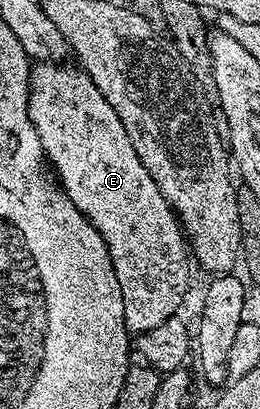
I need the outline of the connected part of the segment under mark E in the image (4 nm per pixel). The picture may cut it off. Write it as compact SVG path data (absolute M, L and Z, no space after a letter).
M37 62L30 67L29 117L35 126L35 134L39 134L39 142L45 151L45 159L49 161L62 190L67 194L67 198L71 198L71 202L75 202L77 209L88 218L91 226L95 226L95 230L99 230L99 234L111 254L111 266L115 270L115 278L119 278L119 290L123 290L123 318L130 333L155 330L155 326L160 326L161 323L167 322L167 318L178 315L182 311L180 309L181 303L184 302L185 295L189 292L191 253L187 247L185 234L176 212L169 207L168 202L163 198L163 194L157 183L151 178L151 174L147 174L143 162L139 162L139 154L135 154L135 146L131 146L131 138L127 138L127 130L123 130L123 122L119 118L119 114L115 114L115 110L111 110L111 102L107 102L107 98L103 98L99 86L95 86L95 82L91 82L91 78L84 68L70 64L69 62Z

